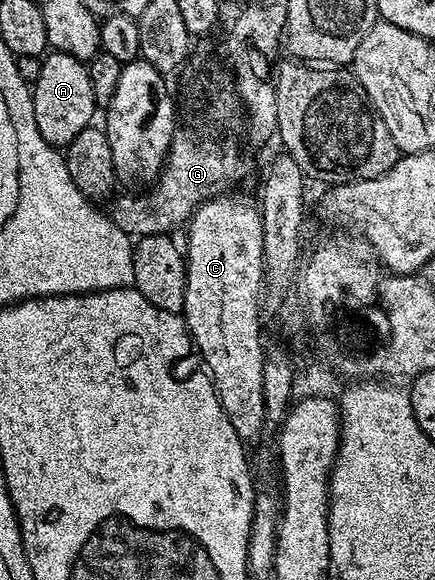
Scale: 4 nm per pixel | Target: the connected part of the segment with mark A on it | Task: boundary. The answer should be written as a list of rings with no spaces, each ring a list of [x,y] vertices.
[[[61,51],[45,54],[42,60],[38,79],[31,84],[34,121],[38,125],[38,133],[42,133],[48,144],[63,149],[93,122],[92,114],[98,111],[94,89],[90,85],[90,73],[85,60],[75,59]]]

